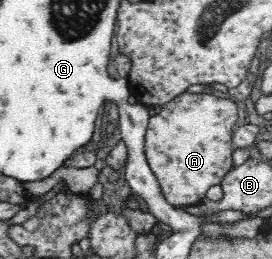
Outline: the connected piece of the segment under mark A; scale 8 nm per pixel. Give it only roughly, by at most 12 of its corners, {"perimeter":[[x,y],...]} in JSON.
{"perimeter":[[184,91],[149,117],[144,154],[174,208],[233,167],[236,104]]}

